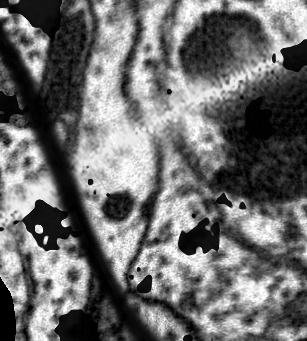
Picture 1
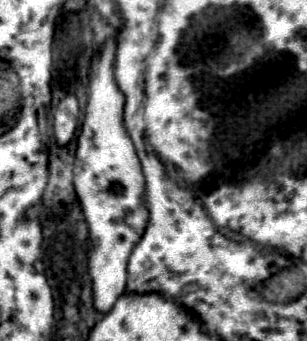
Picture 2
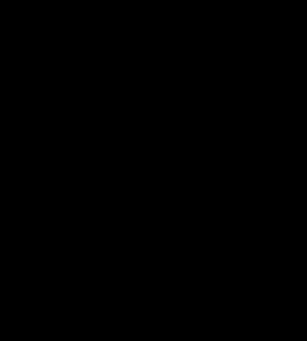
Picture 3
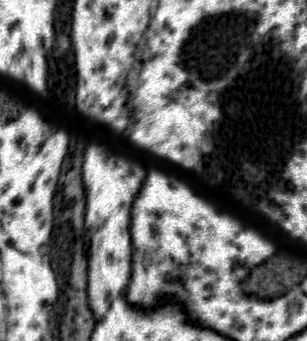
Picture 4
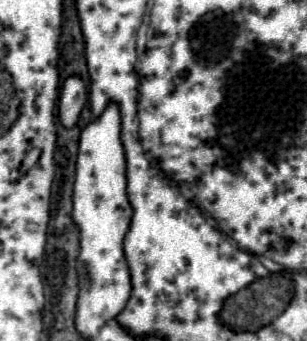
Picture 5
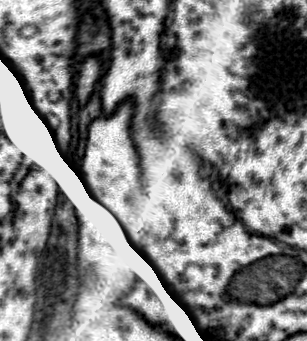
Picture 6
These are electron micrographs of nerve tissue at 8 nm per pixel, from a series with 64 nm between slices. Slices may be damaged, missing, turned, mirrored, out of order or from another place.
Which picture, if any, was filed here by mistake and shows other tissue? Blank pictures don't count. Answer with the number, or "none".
none

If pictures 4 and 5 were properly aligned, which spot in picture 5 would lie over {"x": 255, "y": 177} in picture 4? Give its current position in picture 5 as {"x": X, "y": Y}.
{"x": 264, "y": 145}

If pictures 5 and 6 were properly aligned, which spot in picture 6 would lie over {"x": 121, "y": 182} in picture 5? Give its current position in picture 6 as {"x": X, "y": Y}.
{"x": 134, "y": 168}

